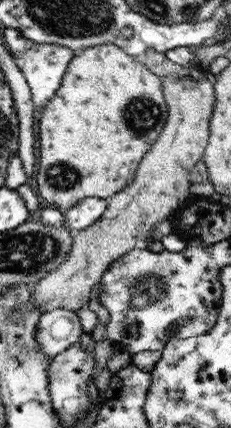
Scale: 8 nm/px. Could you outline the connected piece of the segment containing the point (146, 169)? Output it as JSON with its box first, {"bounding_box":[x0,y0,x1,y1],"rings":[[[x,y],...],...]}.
{"bounding_box":[16,52,214,315],"rings":[[[149,52],[145,64],[160,78],[163,86],[163,97],[168,108],[168,122],[166,122],[164,130],[160,132],[160,136],[154,142],[152,150],[146,152],[146,160],[140,162],[134,180],[120,192],[107,199],[106,212],[88,228],[73,233],[71,252],[66,261],[57,268],[57,271],[50,271],[44,279],[40,279],[32,286],[32,305],[34,305],[34,308],[30,304],[24,304],[26,310],[22,306],[16,312],[16,315],[24,315],[30,309],[38,309],[38,311],[42,311],[42,314],[57,308],[78,311],[84,304],[89,302],[90,292],[93,292],[93,288],[97,287],[100,278],[109,269],[112,262],[137,247],[141,247],[148,235],[151,234],[153,225],[168,218],[173,211],[181,208],[185,201],[191,197],[188,192],[191,186],[189,184],[190,170],[202,159],[206,149],[206,142],[209,140],[208,122],[210,122],[210,116],[212,116],[212,108],[214,108],[213,78],[207,68],[196,65],[195,62],[189,65],[173,63],[164,53]]]}

